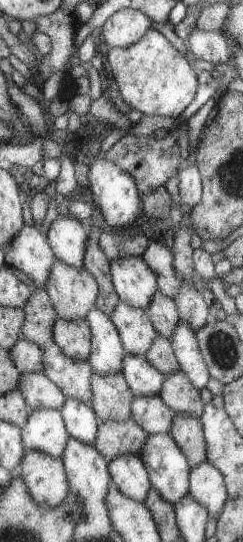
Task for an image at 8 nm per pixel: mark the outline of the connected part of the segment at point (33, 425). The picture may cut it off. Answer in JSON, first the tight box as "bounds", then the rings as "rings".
{"bounds":[22,407,71,458],"rings":[[[48,407],[30,410],[22,428],[23,447],[61,458],[71,436],[61,411]]]}

